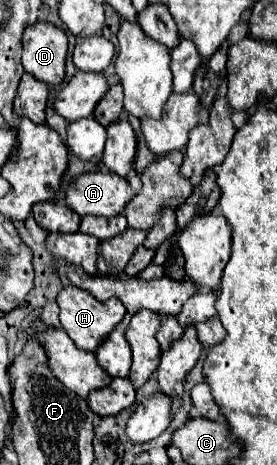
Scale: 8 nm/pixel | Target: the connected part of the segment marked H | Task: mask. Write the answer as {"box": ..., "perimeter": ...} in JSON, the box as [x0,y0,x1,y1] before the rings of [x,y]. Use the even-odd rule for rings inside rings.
{"box":[57,285,127,351],"perimeter":[[[65,285],[61,289],[61,293],[57,295],[57,305],[61,309],[61,313],[59,313],[61,327],[73,339],[73,343],[85,351],[95,351],[97,345],[103,341],[103,337],[107,337],[107,333],[113,331],[113,327],[119,325],[127,313],[123,303],[117,297],[111,297],[109,301],[97,301],[91,293],[87,293],[85,289],[79,289],[75,285]]]}

